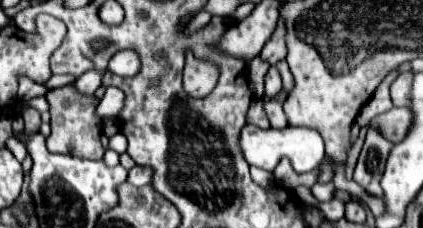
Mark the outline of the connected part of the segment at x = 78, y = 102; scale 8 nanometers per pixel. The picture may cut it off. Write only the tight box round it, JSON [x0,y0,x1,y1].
[45,86,106,160]

